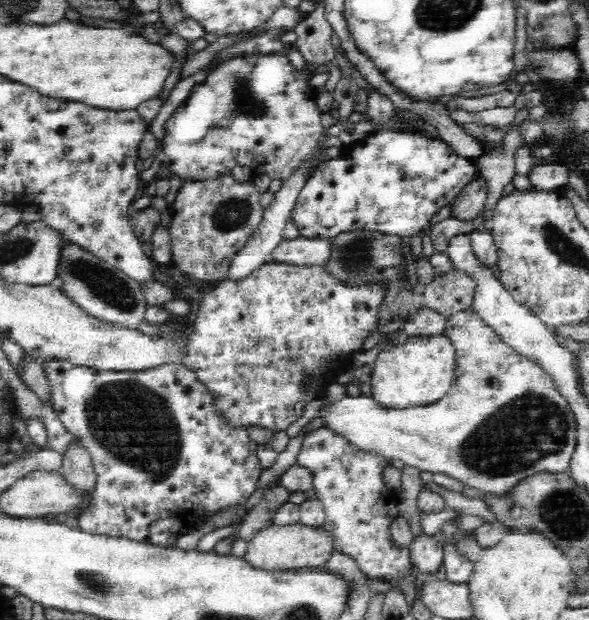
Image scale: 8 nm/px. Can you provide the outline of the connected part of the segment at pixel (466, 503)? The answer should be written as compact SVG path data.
M434 481L424 483L424 488L442 495L445 506L448 509L453 509L457 514L480 516L488 523L497 522L494 512L488 509L488 506L486 506L486 503L481 498L467 498L457 492L450 492Z

